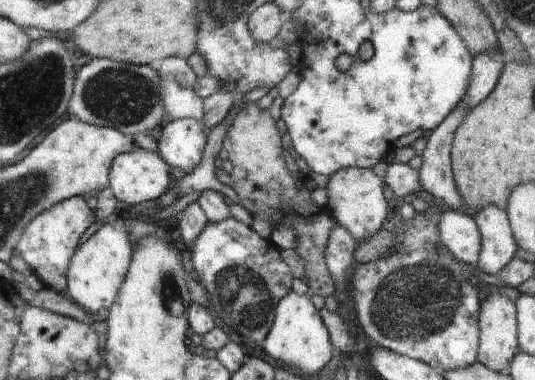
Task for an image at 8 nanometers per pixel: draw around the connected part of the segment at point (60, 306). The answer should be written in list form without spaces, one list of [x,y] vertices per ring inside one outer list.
[[[48,288],[39,290],[37,296],[27,303],[30,307],[42,308],[67,318],[74,318],[74,320],[90,326],[93,323],[107,321],[109,318],[108,314],[110,314],[108,308],[98,313],[88,313],[69,300],[67,296],[63,296]]]

